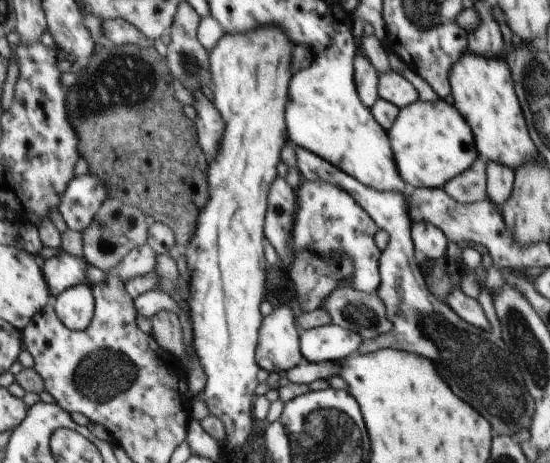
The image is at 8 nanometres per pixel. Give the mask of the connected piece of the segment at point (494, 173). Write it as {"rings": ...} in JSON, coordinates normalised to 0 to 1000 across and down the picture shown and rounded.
{"rings":[[[893,346],[884,354],[884,425],[909,449],[933,413],[936,369]]]}

